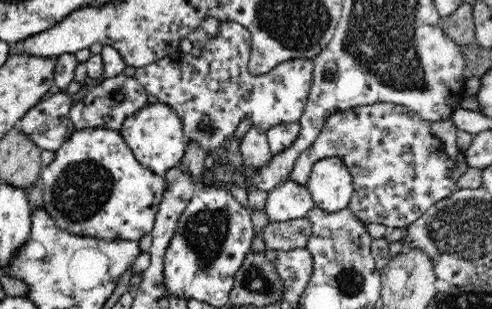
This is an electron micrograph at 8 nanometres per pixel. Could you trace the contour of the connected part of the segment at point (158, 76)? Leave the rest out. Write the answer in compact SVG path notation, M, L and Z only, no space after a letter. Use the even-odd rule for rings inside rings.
M221 22L219 26L219 38L208 40L202 48L200 57L187 59L189 64L185 66L169 66L169 56L155 61L153 64L139 67L135 78L143 89L151 96L152 100L167 104L174 108L183 122L184 135L187 141L195 140L203 150L210 153L223 144L225 139L231 139L235 127L237 127L245 116L252 117L255 128L266 132L266 130L285 122L299 122L303 110L307 104L312 78L314 75L313 59L296 58L286 60L272 68L267 74L252 76L248 69L248 62L252 51L252 38L236 22Z

